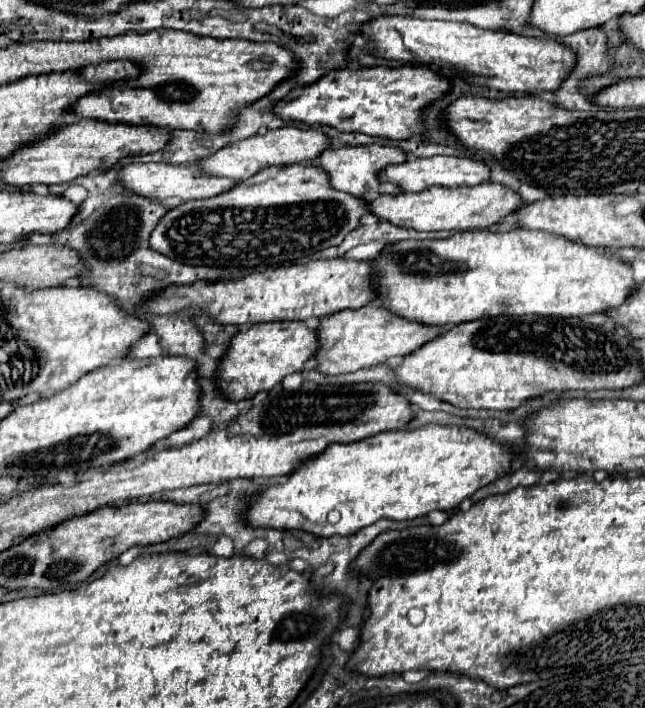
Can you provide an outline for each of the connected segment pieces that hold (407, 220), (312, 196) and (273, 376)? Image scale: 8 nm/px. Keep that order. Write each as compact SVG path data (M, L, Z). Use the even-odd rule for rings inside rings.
M484 183L476 187L440 187L434 185L432 189L424 189L420 193L406 193L400 191L396 195L380 193L376 199L368 203L370 213L376 215L380 221L388 221L398 227L416 229L416 231L472 231L484 229L492 223L498 223L502 217L514 213L522 205L522 199L516 191L498 185L498 183Z
M314 165L266 167L226 193L170 209L150 233L148 245L188 265L266 269L340 245L364 213L368 213L364 199L332 189L326 173Z
M300 321L258 323L232 337L230 345L220 357L214 381L218 389L222 389L226 401L252 399L258 391L270 391L286 375L300 371L304 361L314 357L316 349L318 349L316 329L306 327Z

